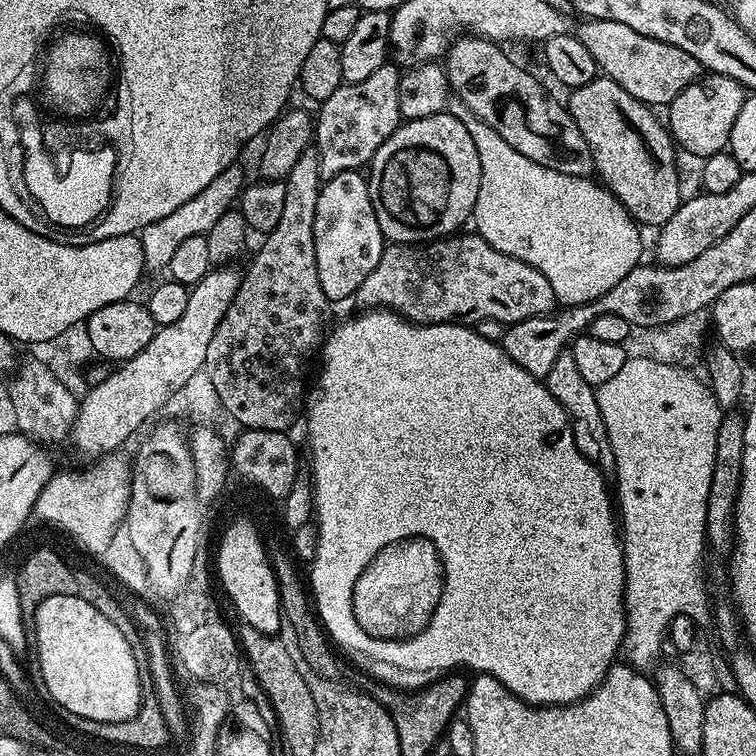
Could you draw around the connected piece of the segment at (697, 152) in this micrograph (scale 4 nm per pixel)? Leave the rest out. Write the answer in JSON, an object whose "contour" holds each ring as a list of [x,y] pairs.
{"contour":[[[715,74],[701,75],[700,79],[694,81],[678,98],[674,98],[672,103],[667,105],[668,120],[666,116],[666,127],[672,134],[672,139],[681,149],[684,148],[692,156],[707,158],[713,156],[715,152],[723,152],[728,148],[730,130],[734,130],[734,118],[738,118],[738,110],[742,110],[746,90],[734,78],[726,78]]]}

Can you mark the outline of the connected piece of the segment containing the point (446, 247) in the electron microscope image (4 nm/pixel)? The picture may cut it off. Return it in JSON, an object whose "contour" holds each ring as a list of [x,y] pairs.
{"contour":[[[453,234],[444,237],[443,240],[430,240],[423,244],[389,243],[385,247],[382,258],[378,258],[378,266],[374,266],[374,270],[370,270],[370,274],[366,274],[366,282],[362,282],[362,286],[358,286],[354,297],[355,303],[364,304],[360,306],[383,306],[391,311],[399,312],[405,320],[413,322],[459,322],[469,326],[480,326],[483,320],[501,320],[501,325],[504,326],[517,324],[519,320],[545,315],[557,307],[558,301],[546,274],[542,274],[534,266],[530,266],[510,254],[502,254],[502,250],[494,250],[494,246],[490,246],[490,242],[486,242],[479,234],[464,235]]]}

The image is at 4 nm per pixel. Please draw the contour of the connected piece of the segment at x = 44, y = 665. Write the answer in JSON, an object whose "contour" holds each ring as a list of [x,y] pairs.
{"contour":[[[50,596],[37,603],[36,636],[34,632],[34,650],[40,659],[40,676],[44,679],[44,688],[52,695],[52,700],[60,708],[65,708],[72,718],[93,720],[103,724],[126,722],[136,717],[140,709],[140,670],[141,665],[134,662],[132,644],[126,642],[122,630],[114,626],[104,614],[76,596]]]}

